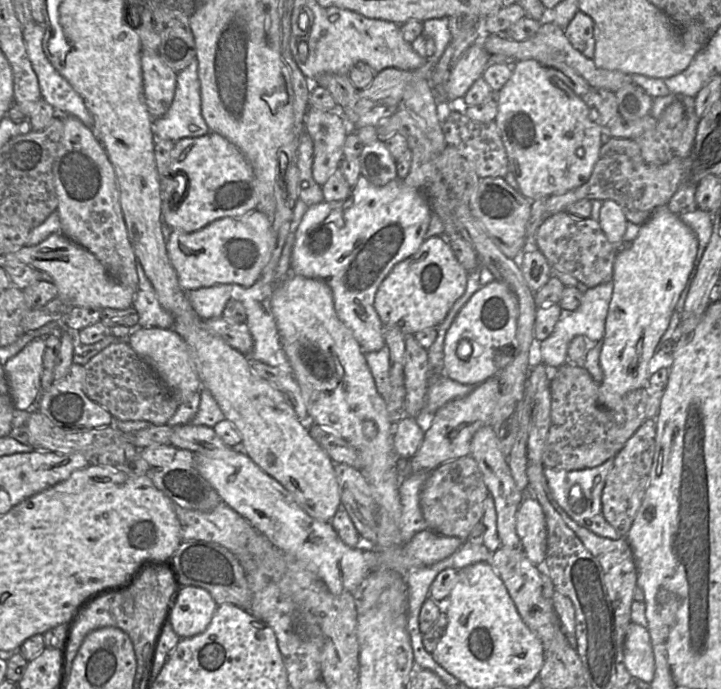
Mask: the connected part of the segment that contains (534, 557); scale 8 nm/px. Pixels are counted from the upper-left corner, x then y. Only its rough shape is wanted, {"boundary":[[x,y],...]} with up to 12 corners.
{"boundary":[[535,497],[521,502],[516,532],[527,558],[546,559],[547,525]]}

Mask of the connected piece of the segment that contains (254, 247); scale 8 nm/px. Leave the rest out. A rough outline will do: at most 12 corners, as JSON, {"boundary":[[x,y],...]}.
{"boundary":[[254,210],[201,230],[171,230],[184,291],[249,288],[275,246]]}

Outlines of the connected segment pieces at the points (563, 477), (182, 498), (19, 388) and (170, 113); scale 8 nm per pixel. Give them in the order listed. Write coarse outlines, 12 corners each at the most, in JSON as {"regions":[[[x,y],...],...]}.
{"regions":[[[613,463],[544,468],[555,501],[598,536],[620,539],[604,518],[602,490]],[[138,449],[154,486],[174,504],[209,512],[222,502],[193,452]],[[45,338],[4,365],[14,408],[41,395]],[[196,59],[177,73],[171,106],[153,119],[155,140],[210,133]]]}

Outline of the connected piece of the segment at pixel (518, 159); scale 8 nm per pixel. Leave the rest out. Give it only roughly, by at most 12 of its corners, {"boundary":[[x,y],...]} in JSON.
{"boundary":[[514,63],[495,122],[531,201],[589,180],[595,113],[555,68]]}

